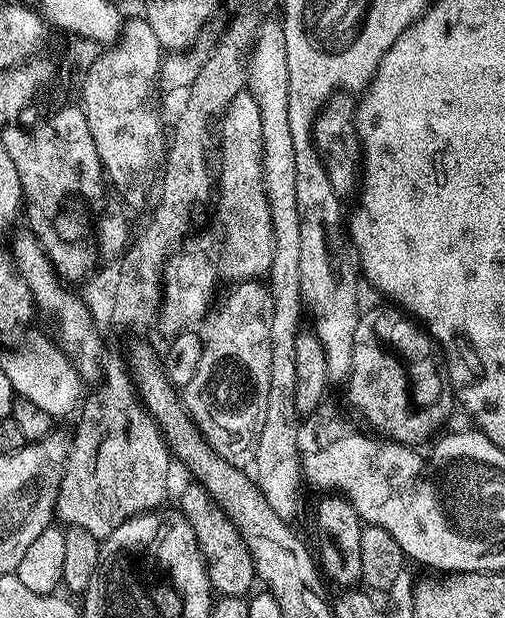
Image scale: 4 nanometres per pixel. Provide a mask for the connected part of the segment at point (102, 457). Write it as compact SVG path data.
M121 362L104 363L100 374L99 385L84 395L83 401L79 407L79 413L76 415L77 427L73 430L73 443L69 446L69 451L65 454L65 467L61 470L61 483L57 486L57 506L55 502L55 514L62 518L60 521L66 527L78 526L79 528L87 528L87 532L91 532L91 536L95 536L98 540L104 540L113 535L115 528L119 528L119 524L123 524L128 518L134 514L141 514L147 510L160 507L161 502L165 498L165 485L169 482L169 462L171 463L171 451L166 443L161 429L157 426L156 420L149 415L148 410L142 405L138 391L135 389L135 378L131 373L130 367L125 366Z

